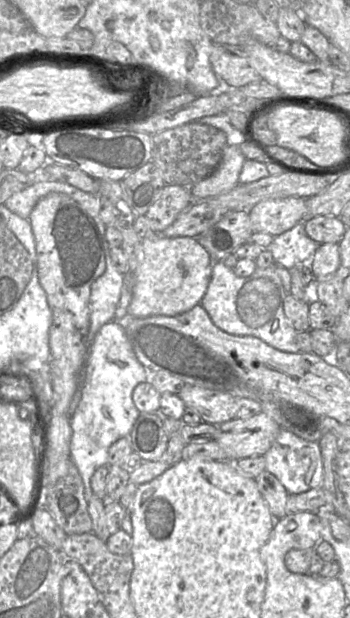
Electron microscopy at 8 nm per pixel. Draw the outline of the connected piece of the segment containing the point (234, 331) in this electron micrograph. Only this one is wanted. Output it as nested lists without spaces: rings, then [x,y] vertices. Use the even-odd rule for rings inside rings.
[[[214,261],[211,279],[200,304],[207,311],[212,322],[226,333],[239,336],[254,336],[280,351],[296,353],[300,351],[296,343],[297,330],[285,316],[283,308],[287,294],[275,263],[267,268],[257,268],[248,277],[239,277],[234,273],[233,269],[227,267],[222,261]]]

